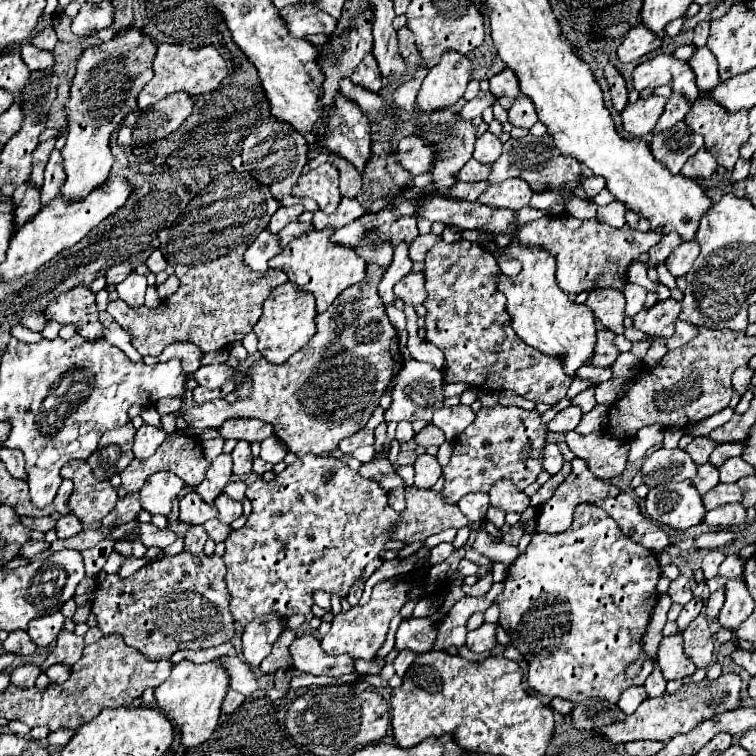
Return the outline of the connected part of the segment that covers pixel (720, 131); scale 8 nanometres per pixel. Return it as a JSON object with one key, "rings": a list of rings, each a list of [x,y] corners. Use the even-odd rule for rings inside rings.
{"rings":[[[700,92],[698,100],[692,102],[692,108],[686,114],[684,122],[694,132],[698,132],[704,138],[706,150],[714,156],[714,160],[720,166],[724,166],[728,170],[732,170],[734,162],[740,158],[738,148],[750,138],[750,132],[748,132],[748,110],[742,110],[738,114],[730,114],[730,112],[726,112],[726,108],[718,108],[718,104],[714,104],[714,100],[710,100],[710,94],[706,94],[706,92]]]}

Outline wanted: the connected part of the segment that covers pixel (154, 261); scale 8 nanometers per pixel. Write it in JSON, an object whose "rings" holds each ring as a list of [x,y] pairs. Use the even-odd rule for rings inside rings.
{"rings":[[[154,250],[154,252],[150,254],[150,258],[146,260],[146,266],[150,268],[150,272],[152,272],[152,274],[162,272],[162,270],[166,268],[166,260],[164,260],[162,252],[160,252],[160,250]]]}

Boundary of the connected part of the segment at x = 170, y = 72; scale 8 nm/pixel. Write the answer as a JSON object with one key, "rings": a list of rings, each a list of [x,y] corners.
{"rings":[[[158,44],[158,52],[156,52],[156,58],[152,62],[152,70],[154,70],[154,78],[138,94],[138,108],[140,110],[170,96],[170,94],[174,94],[174,92],[180,92],[180,90],[184,90],[192,96],[212,92],[228,74],[226,62],[214,46],[188,48],[182,44]]]}

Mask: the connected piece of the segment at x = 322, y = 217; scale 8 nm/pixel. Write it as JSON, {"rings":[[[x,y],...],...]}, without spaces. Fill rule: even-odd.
{"rings":[[[342,198],[340,202],[340,208],[334,210],[332,214],[324,214],[324,212],[316,212],[314,214],[314,228],[316,230],[324,230],[324,228],[332,228],[332,230],[338,230],[350,222],[354,222],[354,218],[360,218],[364,214],[364,206],[356,200],[356,198]]]}

